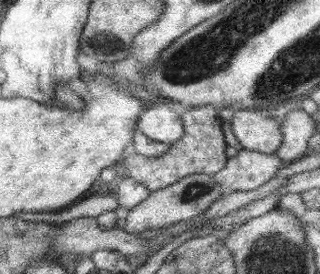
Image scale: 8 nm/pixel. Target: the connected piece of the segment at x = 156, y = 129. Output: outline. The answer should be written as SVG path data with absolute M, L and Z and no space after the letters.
M164 103L147 105L138 116L136 131L142 131L149 139L165 141L170 145L184 134L181 116Z

